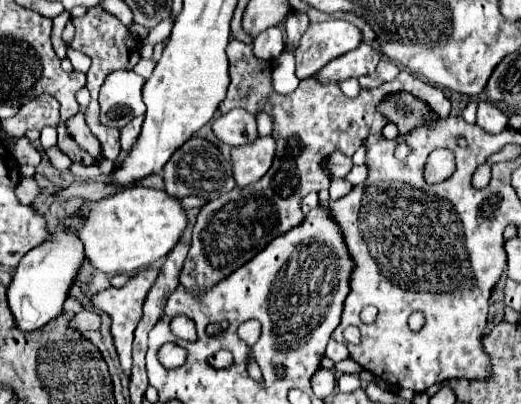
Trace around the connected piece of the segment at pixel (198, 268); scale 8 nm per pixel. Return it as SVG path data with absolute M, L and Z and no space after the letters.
M237 39L229 41L227 55L231 85L227 89L227 97L219 104L219 111L227 113L231 109L243 108L252 114L258 111L271 113L277 151L273 165L263 179L247 185L245 189L235 187L227 195L221 195L219 199L213 199L201 207L193 227L193 243L179 273L179 281L195 293L205 287L213 287L231 275L231 271L239 269L259 251L263 251L271 239L297 227L297 223L303 223L305 215L301 213L301 199L311 191L329 189L331 181L323 173L325 159L339 147L361 147L361 141L369 133L381 133L387 119L383 119L383 115L377 111L377 105L387 93L409 91L423 99L439 117L447 117L451 111L451 101L439 87L425 83L409 71L401 71L393 81L387 81L375 89L361 89L361 93L353 99L345 97L337 83L321 85L315 79L301 81L293 93L281 95L271 87L273 63L257 59L251 49L251 45Z

